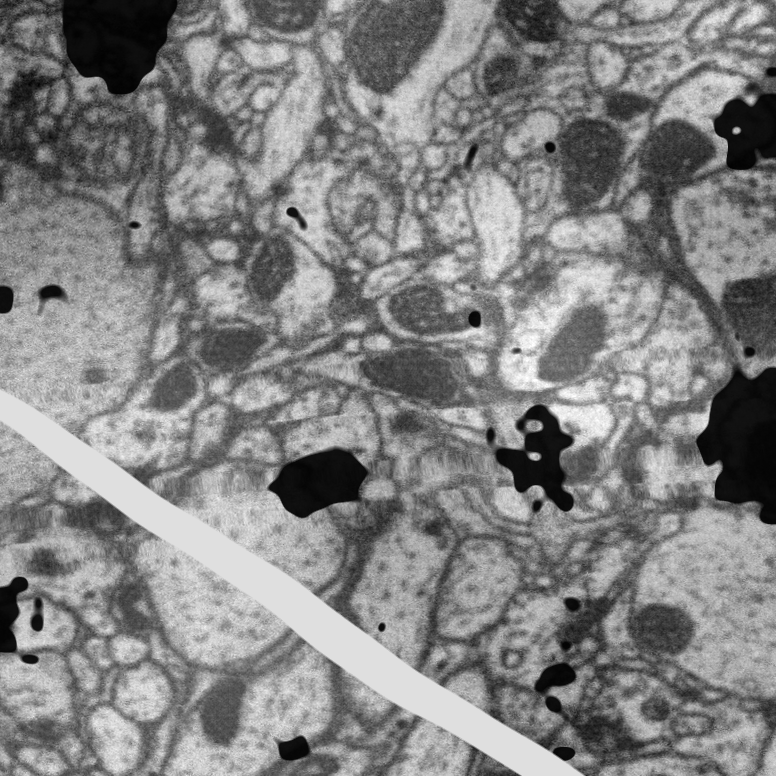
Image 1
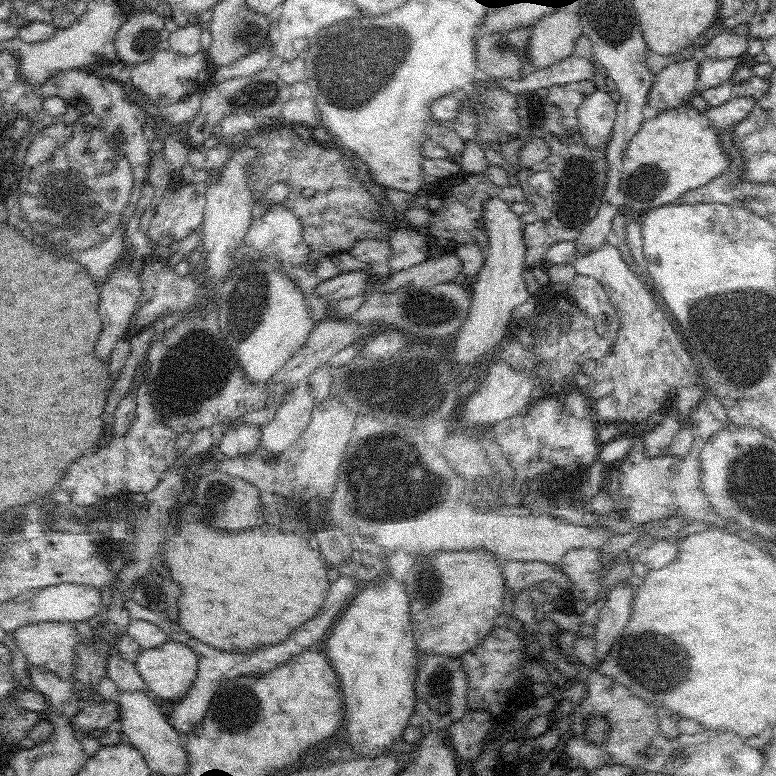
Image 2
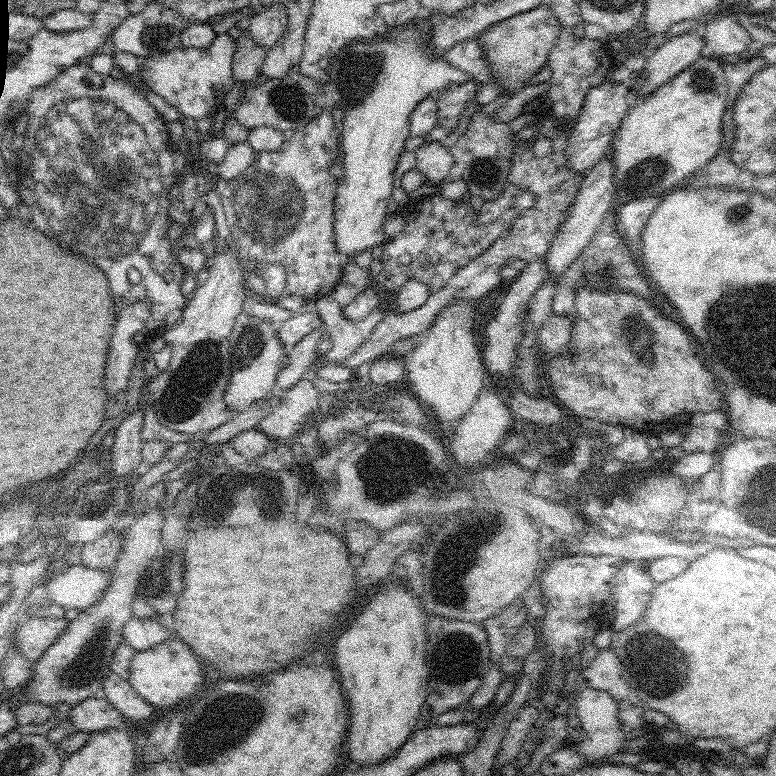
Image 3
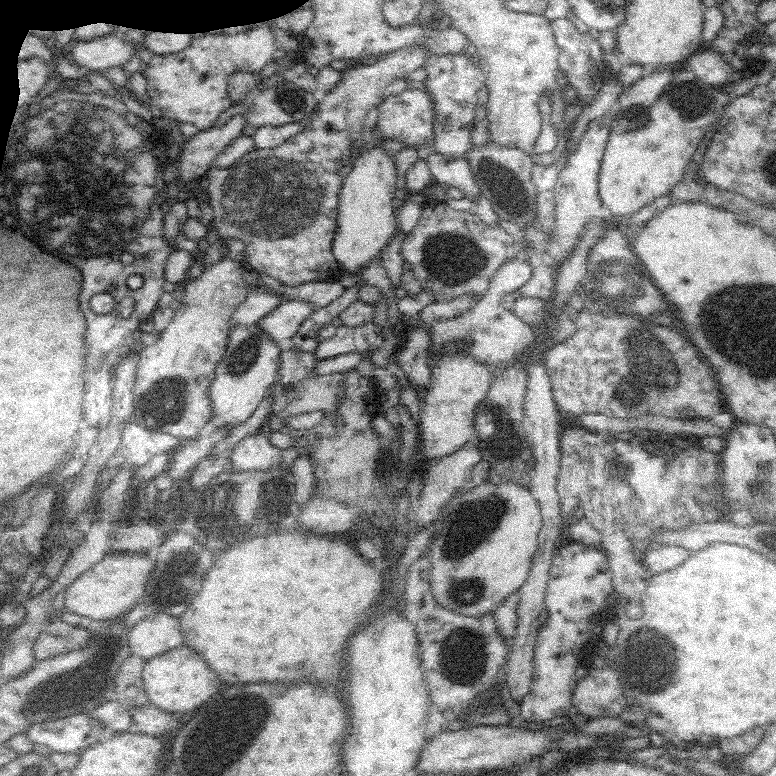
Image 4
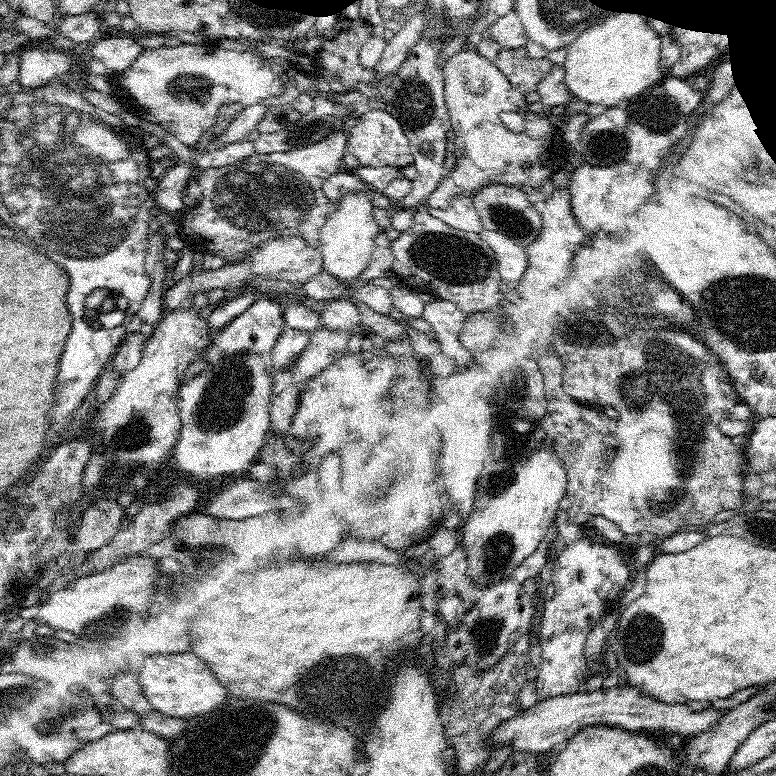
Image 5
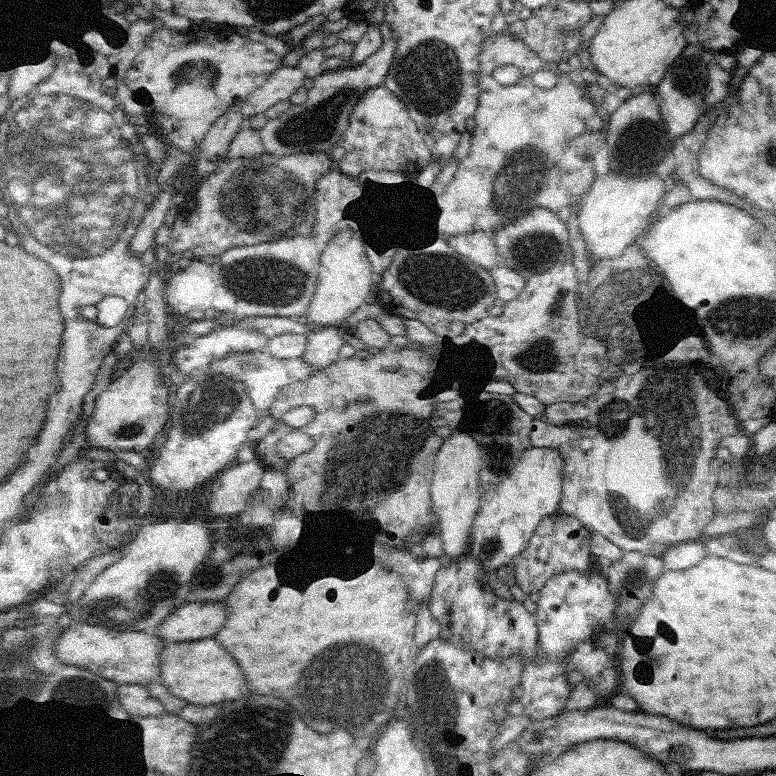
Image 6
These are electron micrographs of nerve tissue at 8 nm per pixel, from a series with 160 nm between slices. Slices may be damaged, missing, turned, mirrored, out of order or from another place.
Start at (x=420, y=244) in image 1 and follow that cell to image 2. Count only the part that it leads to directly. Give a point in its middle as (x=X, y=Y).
(x=409, y=244)

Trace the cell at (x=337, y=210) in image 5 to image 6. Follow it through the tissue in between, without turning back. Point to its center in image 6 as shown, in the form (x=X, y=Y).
(x=345, y=277)

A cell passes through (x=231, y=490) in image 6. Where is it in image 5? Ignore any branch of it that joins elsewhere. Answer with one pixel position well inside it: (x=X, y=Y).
(x=247, y=499)

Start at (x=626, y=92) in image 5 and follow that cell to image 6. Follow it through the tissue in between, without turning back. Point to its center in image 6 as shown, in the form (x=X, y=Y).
(x=640, y=39)

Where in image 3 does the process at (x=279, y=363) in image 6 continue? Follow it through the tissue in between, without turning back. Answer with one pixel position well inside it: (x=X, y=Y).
(x=346, y=338)

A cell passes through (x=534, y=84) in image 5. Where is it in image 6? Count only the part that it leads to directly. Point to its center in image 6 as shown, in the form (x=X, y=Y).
(x=546, y=30)

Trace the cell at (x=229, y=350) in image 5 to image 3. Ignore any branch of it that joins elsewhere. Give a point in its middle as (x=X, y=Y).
(x=290, y=333)

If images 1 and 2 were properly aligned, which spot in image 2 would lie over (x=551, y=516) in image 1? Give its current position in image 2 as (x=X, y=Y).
(x=522, y=545)

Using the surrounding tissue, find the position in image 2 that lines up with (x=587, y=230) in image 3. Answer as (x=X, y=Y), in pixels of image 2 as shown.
(x=598, y=232)

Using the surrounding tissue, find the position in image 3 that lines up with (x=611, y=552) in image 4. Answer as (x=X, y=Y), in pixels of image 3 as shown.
(x=617, y=564)

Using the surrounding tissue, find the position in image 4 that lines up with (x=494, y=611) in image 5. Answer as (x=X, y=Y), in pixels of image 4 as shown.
(x=476, y=626)

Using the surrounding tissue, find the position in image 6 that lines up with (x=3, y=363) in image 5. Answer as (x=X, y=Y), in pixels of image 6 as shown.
(x=11, y=355)

